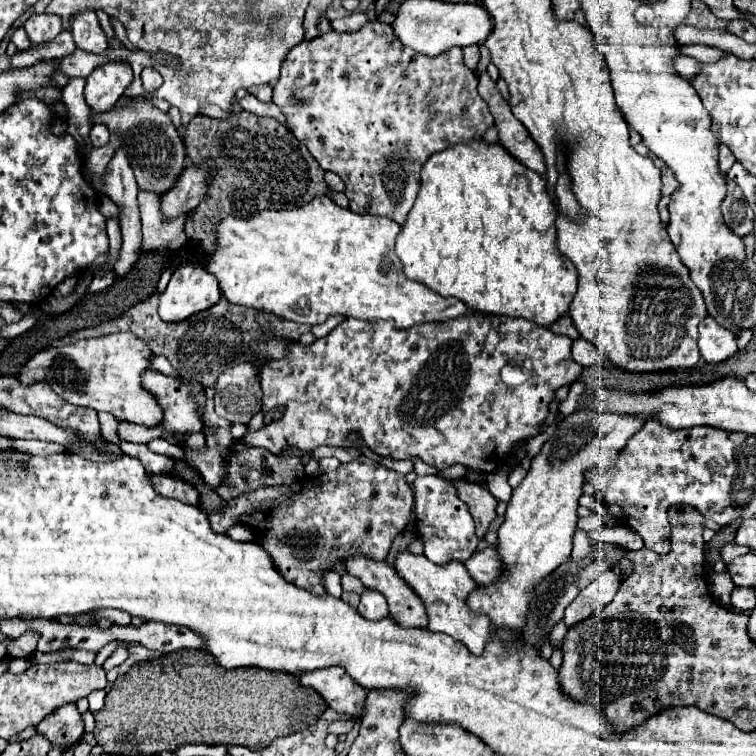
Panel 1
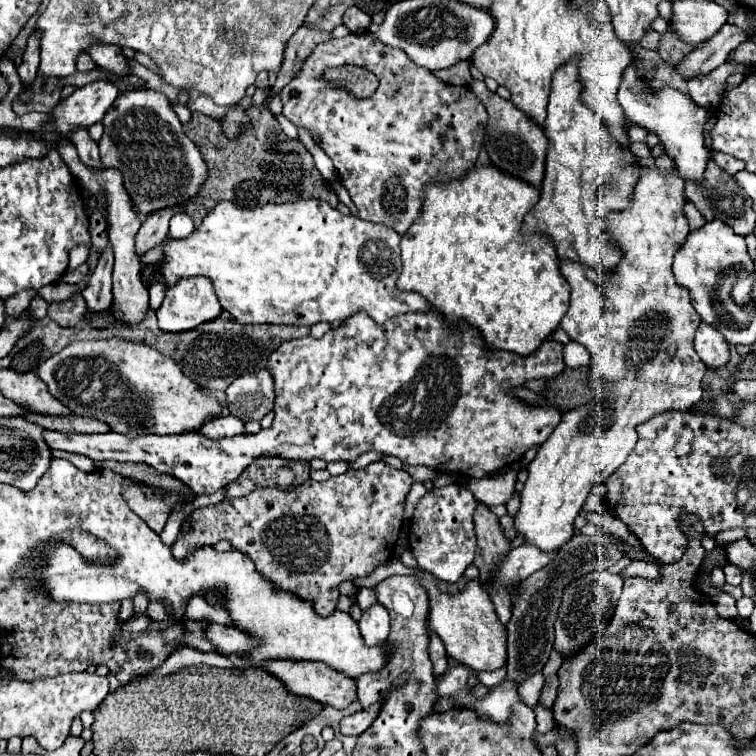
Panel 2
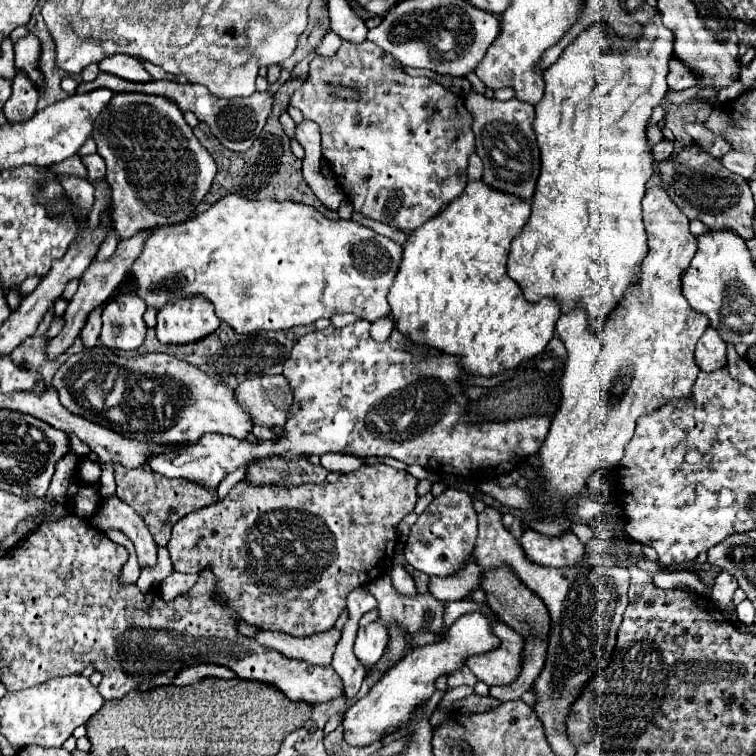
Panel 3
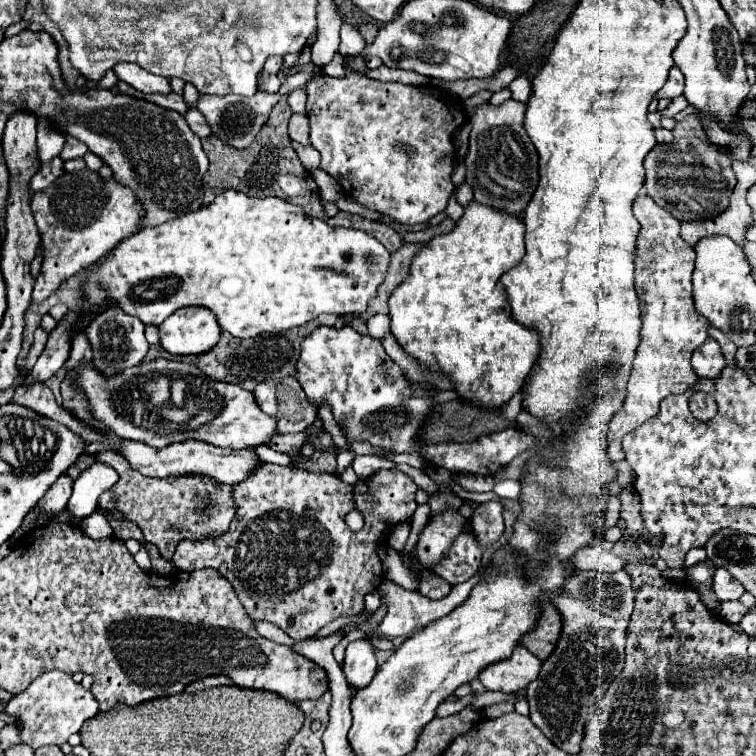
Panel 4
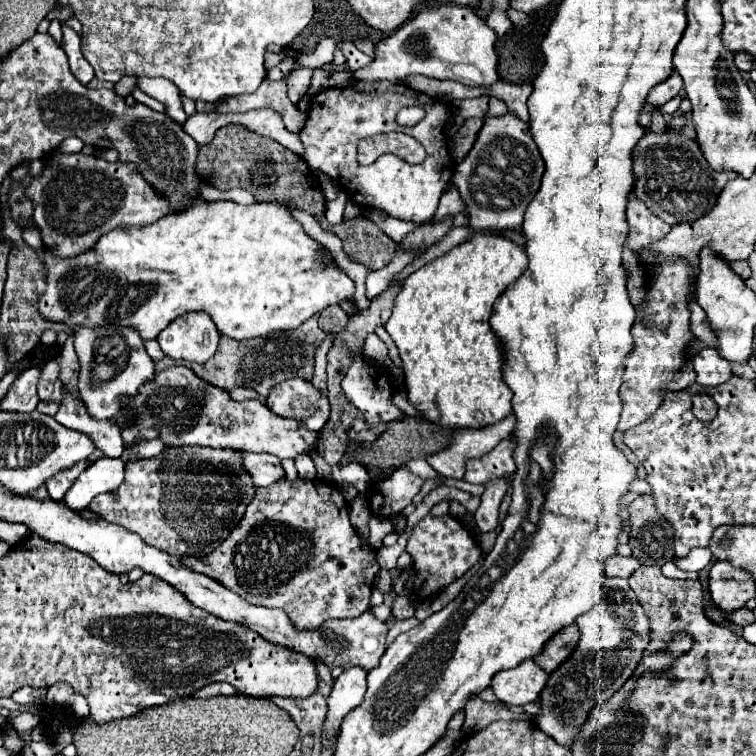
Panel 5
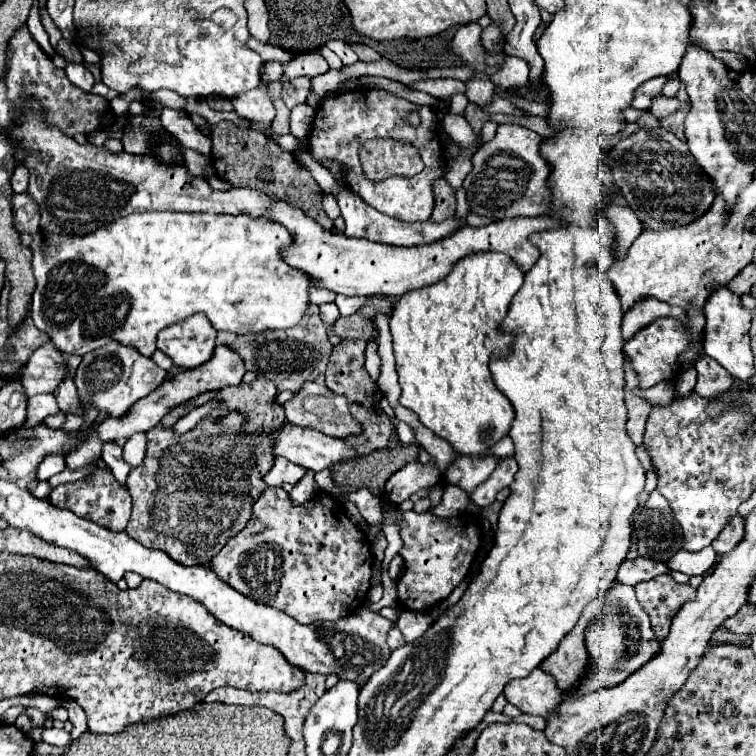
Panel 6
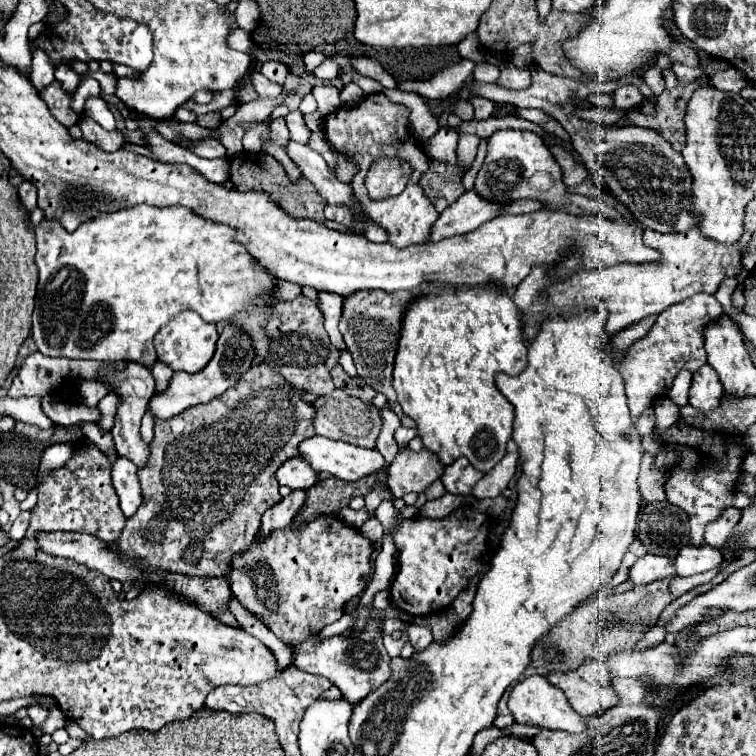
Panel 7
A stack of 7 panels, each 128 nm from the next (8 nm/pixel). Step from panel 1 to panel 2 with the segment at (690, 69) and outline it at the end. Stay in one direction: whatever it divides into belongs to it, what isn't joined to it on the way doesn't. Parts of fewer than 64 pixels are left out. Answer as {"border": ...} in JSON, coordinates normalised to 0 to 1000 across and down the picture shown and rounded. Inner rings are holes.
{"border":[[[860,38],[851,49],[851,52],[845,56],[845,60],[861,67],[870,67],[873,52],[874,46],[864,38]],[[955,85],[952,90],[947,90],[944,95],[934,98],[934,101],[923,101],[923,103],[915,103],[915,106],[907,106],[910,108],[910,116],[913,116],[913,124],[915,124],[915,132],[921,132],[926,140],[931,140],[934,146],[944,148],[950,140],[952,140],[952,132],[958,127],[958,108],[966,98],[989,98],[989,87],[984,85]]]}

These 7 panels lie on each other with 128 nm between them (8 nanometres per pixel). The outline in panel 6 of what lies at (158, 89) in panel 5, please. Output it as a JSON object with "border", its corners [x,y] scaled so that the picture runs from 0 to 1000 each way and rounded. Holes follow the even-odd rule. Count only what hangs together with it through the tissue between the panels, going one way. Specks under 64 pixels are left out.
{"border":[[[217,143],[217,156],[212,156],[214,167],[220,175],[225,175],[238,190],[241,196],[251,196],[262,204],[278,206],[280,201],[280,185],[275,180],[270,180],[249,156],[249,151],[243,146],[228,146],[228,143]]]}

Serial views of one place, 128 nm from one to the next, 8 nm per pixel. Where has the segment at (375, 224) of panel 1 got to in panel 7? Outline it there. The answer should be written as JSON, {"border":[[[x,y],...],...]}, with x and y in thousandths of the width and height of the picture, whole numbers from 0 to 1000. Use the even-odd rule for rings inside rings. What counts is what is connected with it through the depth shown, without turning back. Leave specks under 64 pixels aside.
{"border":[[[183,270],[169,278],[127,286],[114,296],[106,296],[95,310],[87,307],[77,291],[56,288],[45,304],[53,373],[42,418],[42,447],[50,466],[58,471],[201,481],[206,479],[201,450],[225,418],[241,410],[254,410],[280,429],[307,426],[323,405],[336,402],[341,392],[357,397],[362,370],[354,357],[323,331],[323,325],[307,320],[312,304],[275,294],[243,272],[204,275]]]}

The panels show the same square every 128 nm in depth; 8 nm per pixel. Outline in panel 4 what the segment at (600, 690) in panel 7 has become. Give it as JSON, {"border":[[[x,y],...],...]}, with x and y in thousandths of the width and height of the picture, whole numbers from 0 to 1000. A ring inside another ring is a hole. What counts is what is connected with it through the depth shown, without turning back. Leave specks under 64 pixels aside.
{"border":[[[717,799],[717,817],[712,823],[712,831],[693,841],[693,854],[720,876],[730,865],[730,857],[735,857],[741,831],[743,831],[743,815],[735,807],[735,802]]]}

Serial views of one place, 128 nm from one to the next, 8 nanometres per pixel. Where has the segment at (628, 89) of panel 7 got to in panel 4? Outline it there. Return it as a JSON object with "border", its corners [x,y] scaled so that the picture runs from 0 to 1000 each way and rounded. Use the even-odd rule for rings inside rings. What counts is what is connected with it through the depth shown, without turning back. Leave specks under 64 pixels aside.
{"border":[[[892,87],[886,93],[886,101],[884,101],[884,108],[878,111],[878,116],[873,116],[873,122],[868,122],[868,130],[894,130],[894,127],[902,127],[905,124],[905,101],[902,95]]]}

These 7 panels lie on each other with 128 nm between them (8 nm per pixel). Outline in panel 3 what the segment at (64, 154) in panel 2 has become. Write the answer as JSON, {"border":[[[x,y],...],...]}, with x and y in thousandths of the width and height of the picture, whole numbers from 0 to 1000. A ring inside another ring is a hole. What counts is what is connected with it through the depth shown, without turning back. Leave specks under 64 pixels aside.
{"border":[[[159,389],[148,399],[138,405],[135,413],[135,439],[132,439],[132,452],[143,463],[180,463],[188,458],[190,444],[193,444],[193,429],[190,429],[190,413],[193,402],[180,392],[180,389]]]}

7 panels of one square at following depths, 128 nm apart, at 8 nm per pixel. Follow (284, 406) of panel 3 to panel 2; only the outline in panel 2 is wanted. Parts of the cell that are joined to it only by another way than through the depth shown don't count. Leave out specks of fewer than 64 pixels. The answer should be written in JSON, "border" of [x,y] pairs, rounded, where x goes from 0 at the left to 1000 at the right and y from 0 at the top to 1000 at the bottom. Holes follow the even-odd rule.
{"border":[[[354,489],[317,497],[299,516],[299,537],[320,558],[347,556],[362,542],[362,503]]]}

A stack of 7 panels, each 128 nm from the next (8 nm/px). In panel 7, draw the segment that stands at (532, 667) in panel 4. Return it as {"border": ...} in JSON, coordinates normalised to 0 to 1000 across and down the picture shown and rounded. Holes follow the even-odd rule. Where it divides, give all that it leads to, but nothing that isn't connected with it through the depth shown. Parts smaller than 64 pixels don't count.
{"border":[[[701,894],[690,902],[685,902],[675,921],[672,921],[672,937],[685,958],[698,960],[714,960],[722,966],[746,966],[746,968],[772,968],[775,950],[770,950],[754,931],[746,915],[735,907],[730,907],[720,894]]]}

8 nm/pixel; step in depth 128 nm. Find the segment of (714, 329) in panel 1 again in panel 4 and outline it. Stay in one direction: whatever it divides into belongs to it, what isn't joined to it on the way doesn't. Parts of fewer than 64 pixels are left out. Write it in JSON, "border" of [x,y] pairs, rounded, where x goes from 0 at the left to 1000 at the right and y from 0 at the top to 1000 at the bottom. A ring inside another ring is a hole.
{"border":[[[937,447],[915,468],[915,487],[923,500],[947,500],[952,497],[958,484],[960,484],[960,476],[952,466],[952,455],[947,455],[947,450],[942,447]]]}

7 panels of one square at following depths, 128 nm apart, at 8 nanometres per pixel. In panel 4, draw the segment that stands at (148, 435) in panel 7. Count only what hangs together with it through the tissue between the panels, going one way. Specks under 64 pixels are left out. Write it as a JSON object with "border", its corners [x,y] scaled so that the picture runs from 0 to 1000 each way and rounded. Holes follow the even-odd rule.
{"border":[[[124,611],[98,635],[98,648],[90,661],[90,675],[103,685],[119,683],[130,672],[130,656],[146,648],[153,638],[156,638],[156,624],[148,616],[138,611]]]}

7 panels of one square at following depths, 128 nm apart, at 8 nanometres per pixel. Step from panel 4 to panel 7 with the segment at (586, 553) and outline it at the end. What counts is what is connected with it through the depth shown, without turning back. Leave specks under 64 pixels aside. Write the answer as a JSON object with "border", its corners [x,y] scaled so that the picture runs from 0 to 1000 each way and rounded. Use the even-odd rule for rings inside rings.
{"border":[[[862,733],[844,738],[841,746],[833,751],[833,767],[839,770],[839,775],[860,772],[865,767],[876,767],[892,759],[894,759],[894,751],[889,741],[884,741],[881,735],[862,735]]]}

